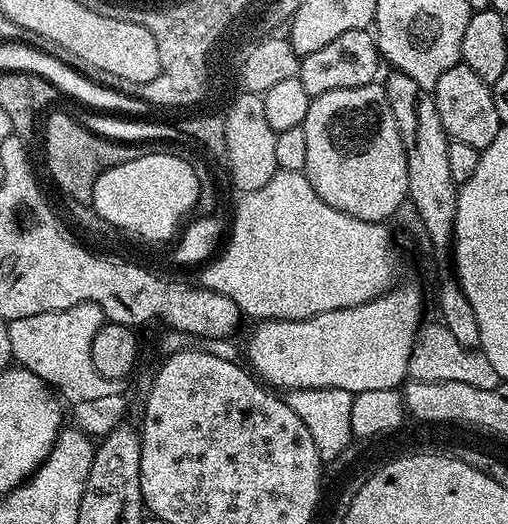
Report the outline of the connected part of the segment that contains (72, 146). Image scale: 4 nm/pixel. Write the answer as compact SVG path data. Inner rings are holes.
M50 115L47 117L45 116L44 119L44 127L46 123L46 167L48 170L50 170L50 175L52 178L54 178L54 183L56 186L59 187L60 190L63 191L64 194L66 194L65 198L67 200L74 200L76 202L82 202L85 205L89 204L91 200L94 198L94 186L96 185L96 181L100 177L100 173L104 173L108 169L112 169L116 165L124 165L124 161L136 161L136 157L138 155L149 155L151 154L152 147L149 142L143 141L140 143L125 143L122 139L105 139L103 135L98 135L95 131L90 131L86 125L85 122L79 121L78 123L76 120L73 119L70 115Z

